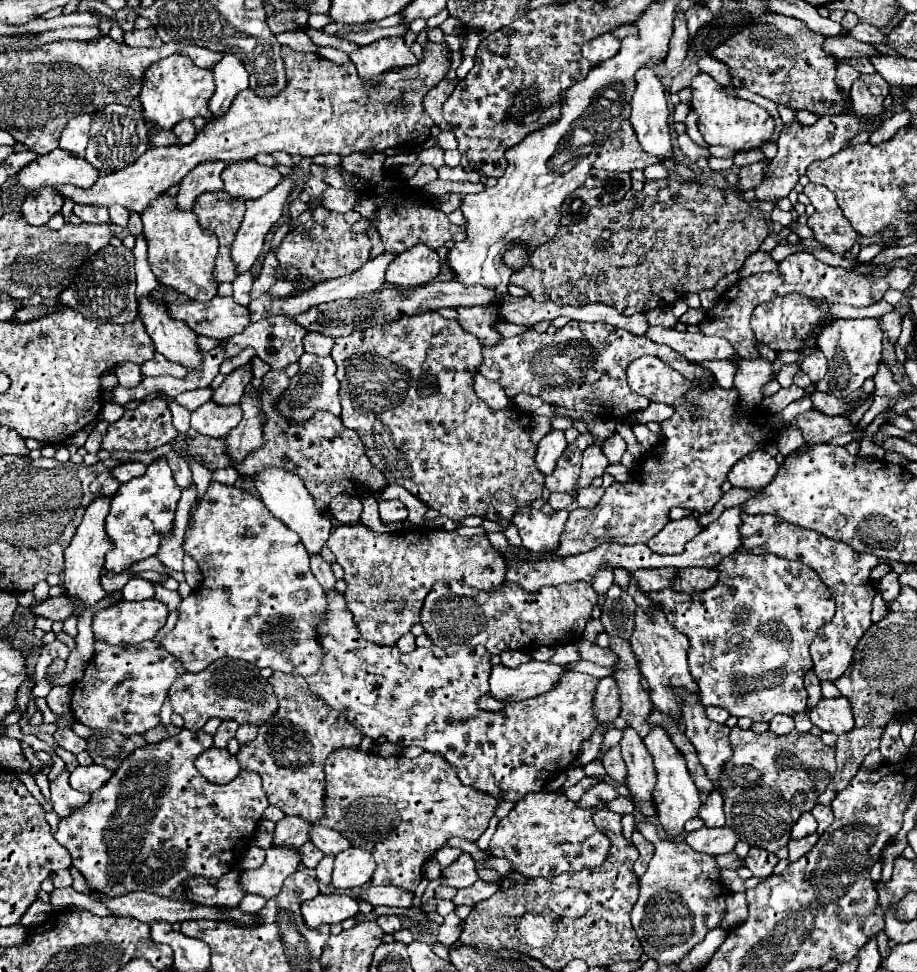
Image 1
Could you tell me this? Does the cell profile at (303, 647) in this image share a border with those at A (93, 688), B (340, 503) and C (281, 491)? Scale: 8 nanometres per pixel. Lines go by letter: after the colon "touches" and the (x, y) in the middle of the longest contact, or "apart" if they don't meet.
A: touches (172, 656)
B: apart
C: touches (285, 525)

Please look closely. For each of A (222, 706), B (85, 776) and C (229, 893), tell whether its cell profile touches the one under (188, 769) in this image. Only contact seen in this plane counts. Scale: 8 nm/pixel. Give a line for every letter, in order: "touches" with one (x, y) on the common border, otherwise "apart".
A: touches (192, 730)
B: touches (104, 783)
C: touches (227, 872)

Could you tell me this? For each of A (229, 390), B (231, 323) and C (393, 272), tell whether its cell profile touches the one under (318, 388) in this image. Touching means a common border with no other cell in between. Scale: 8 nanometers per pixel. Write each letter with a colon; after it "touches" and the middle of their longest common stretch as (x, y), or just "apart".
A: apart
B: apart
C: apart

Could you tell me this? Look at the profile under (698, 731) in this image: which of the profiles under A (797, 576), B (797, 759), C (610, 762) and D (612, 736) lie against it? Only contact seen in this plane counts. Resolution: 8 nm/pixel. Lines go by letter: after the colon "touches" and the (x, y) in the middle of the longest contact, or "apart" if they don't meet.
A: touches (701, 703)
B: touches (726, 763)
C: apart
D: apart

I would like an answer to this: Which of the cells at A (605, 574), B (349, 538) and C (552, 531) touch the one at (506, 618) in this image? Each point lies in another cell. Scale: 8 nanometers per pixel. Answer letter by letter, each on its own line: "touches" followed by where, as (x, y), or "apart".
A: touches (594, 589)
B: touches (459, 581)
C: apart

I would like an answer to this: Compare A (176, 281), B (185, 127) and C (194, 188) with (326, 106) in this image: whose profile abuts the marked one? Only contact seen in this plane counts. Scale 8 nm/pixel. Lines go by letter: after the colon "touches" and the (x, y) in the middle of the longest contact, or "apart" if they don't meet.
A: touches (152, 200)
B: touches (192, 141)
C: touches (198, 164)

